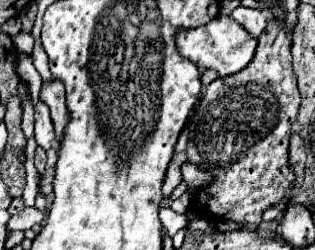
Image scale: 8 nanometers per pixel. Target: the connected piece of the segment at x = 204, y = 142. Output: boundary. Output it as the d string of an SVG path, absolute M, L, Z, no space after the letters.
M269 20L265 34L259 36L253 62L249 62L249 66L237 74L213 80L207 86L195 116L191 118L189 142L185 150L187 160L213 176L213 182L199 188L191 202L191 210L197 210L199 218L235 222L241 230L257 230L261 224L261 214L285 198L295 180L289 170L287 148L291 128L299 112L299 102L297 80L291 70L291 36L287 36L287 24Z

